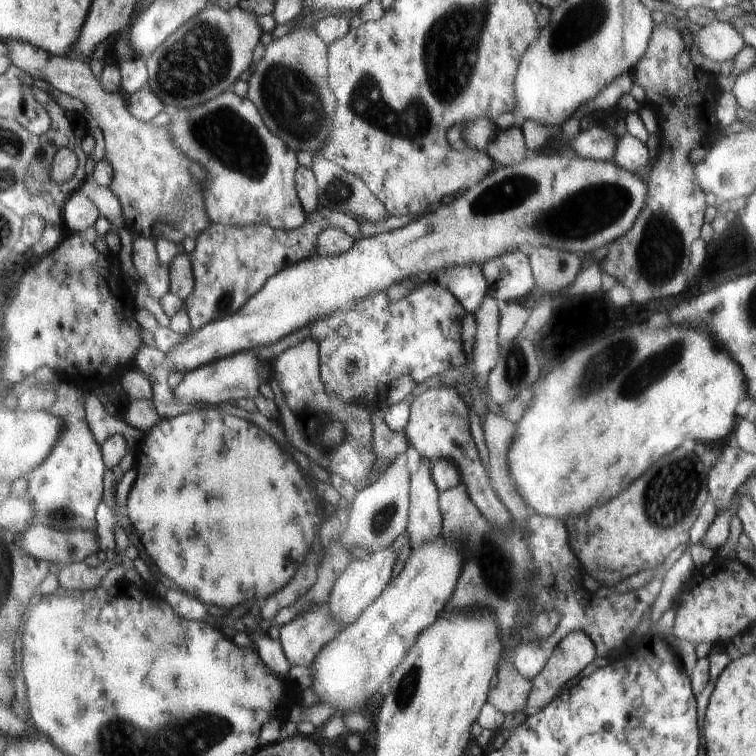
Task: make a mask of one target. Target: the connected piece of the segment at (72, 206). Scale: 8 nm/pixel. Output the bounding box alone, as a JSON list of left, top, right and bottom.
[66,191,100,234]

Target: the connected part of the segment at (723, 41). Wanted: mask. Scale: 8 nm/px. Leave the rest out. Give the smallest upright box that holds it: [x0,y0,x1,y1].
[693,19,745,63]

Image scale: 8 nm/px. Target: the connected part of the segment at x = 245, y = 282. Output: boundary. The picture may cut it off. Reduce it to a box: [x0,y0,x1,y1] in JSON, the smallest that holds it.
[184,211,328,329]

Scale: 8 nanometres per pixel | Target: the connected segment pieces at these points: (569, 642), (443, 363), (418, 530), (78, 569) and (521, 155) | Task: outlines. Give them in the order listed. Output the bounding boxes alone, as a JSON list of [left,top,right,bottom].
[[528,630,596,711],[258,280,466,408],[407,456,443,548],[59,562,107,590],[486,123,527,165]]

